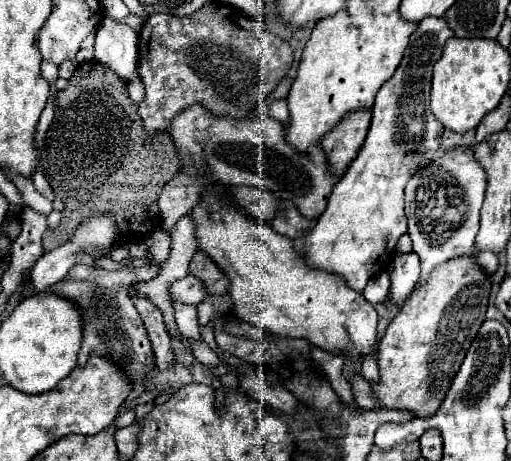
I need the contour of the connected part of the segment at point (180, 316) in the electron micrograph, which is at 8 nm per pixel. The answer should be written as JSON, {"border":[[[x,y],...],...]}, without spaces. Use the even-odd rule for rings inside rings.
{"border":[[[174,302],[174,310],[176,310],[176,324],[180,328],[180,332],[190,338],[190,340],[202,340],[200,332],[198,332],[198,320],[196,320],[196,308],[194,306],[184,306]]]}

